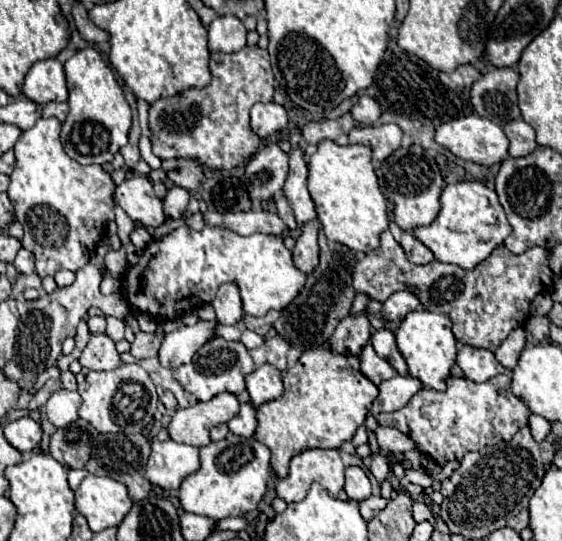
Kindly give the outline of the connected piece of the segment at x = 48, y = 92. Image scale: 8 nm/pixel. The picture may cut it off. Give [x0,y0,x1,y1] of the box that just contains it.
[23,58,67,104]

